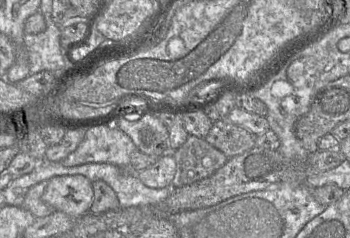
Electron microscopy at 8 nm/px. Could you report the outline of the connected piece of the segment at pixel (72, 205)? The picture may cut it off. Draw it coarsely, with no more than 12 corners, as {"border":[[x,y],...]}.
{"border":[[81,174],[48,180],[42,200],[80,218],[90,211],[92,182]]}

